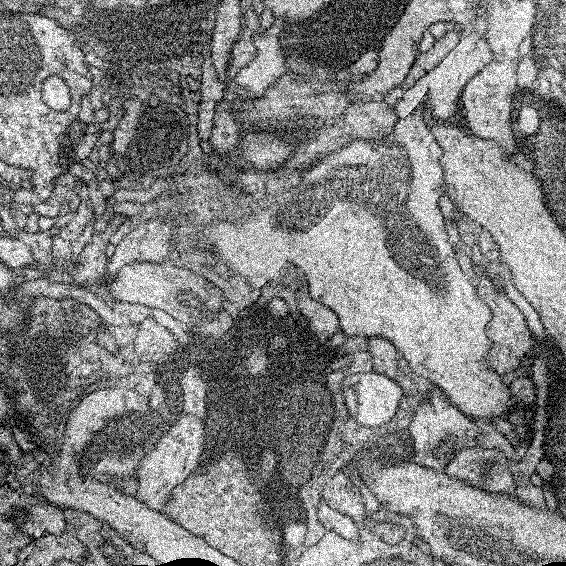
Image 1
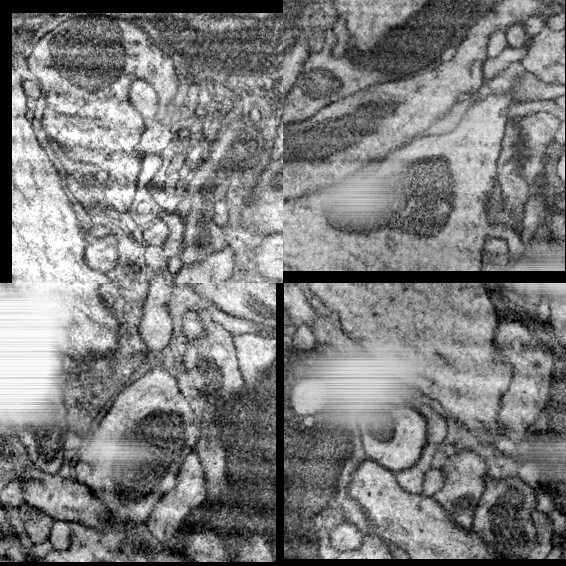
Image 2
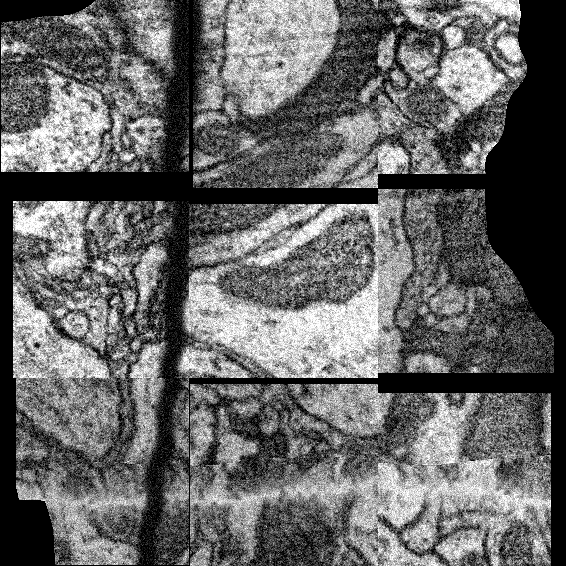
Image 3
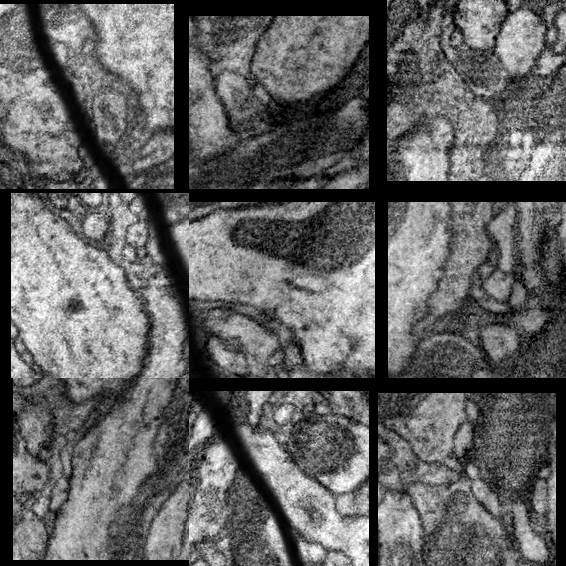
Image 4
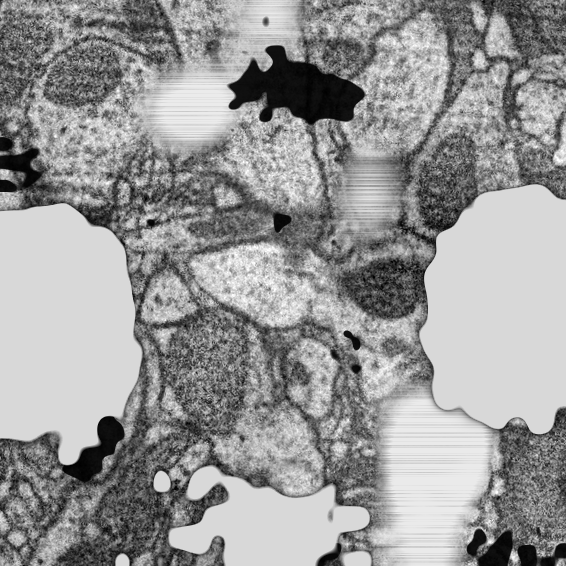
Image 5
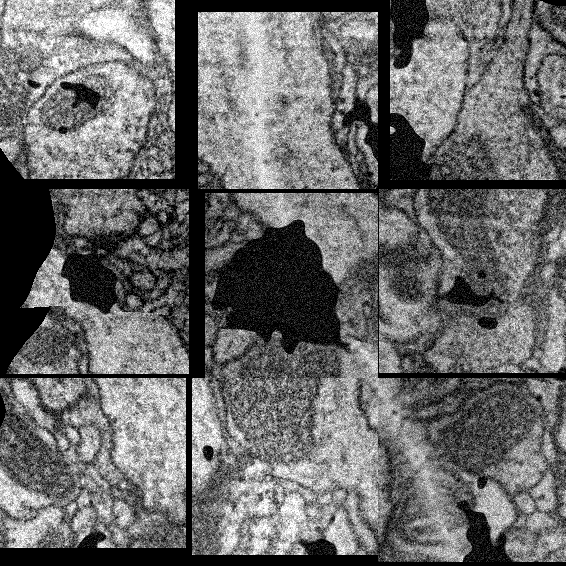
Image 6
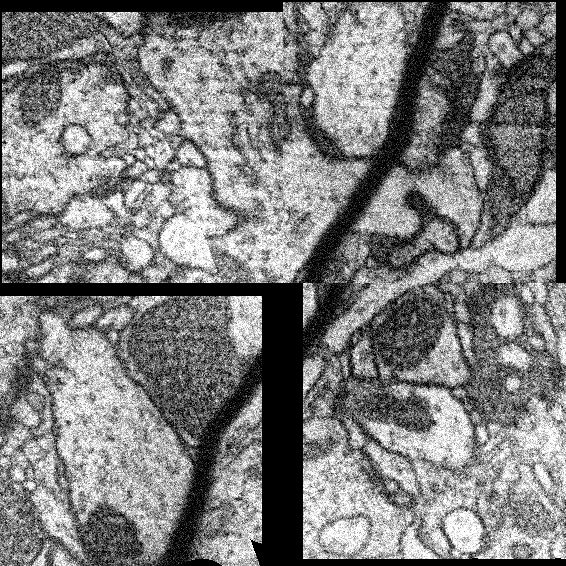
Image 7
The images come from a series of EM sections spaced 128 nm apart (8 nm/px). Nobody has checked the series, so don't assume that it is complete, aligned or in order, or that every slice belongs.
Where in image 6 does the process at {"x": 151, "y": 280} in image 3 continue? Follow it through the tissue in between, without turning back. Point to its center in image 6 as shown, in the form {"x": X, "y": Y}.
{"x": 236, "y": 336}

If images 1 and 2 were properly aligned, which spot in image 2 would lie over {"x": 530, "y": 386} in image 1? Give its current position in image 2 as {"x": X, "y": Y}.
{"x": 555, "y": 431}

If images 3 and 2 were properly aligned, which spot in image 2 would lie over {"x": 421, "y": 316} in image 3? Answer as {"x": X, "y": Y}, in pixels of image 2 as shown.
{"x": 502, "y": 289}

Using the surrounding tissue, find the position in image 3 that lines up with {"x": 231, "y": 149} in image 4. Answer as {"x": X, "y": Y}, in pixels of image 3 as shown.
{"x": 203, "y": 183}

